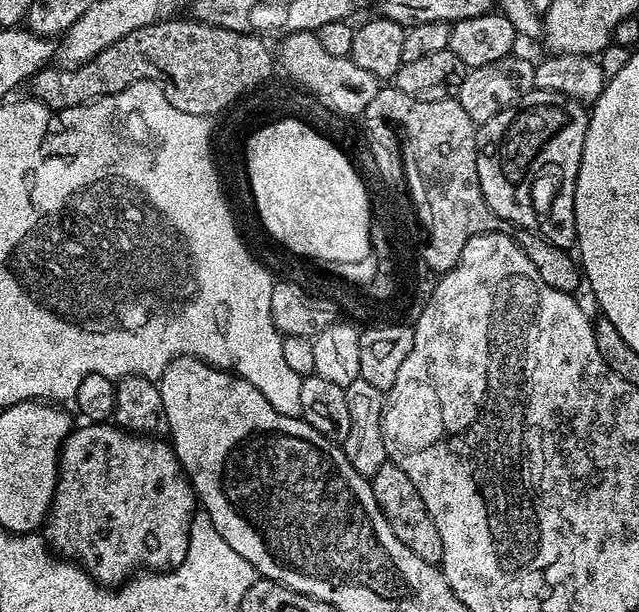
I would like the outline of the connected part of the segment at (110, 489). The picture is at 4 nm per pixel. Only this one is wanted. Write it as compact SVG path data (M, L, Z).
M87 422L86 427L71 430L62 443L62 450L58 456L58 482L54 484L54 499L50 502L48 512L48 526L54 543L62 551L67 551L69 558L77 562L78 566L94 580L95 583L114 589L126 582L135 573L145 569L150 573L165 573L175 567L179 567L184 561L186 550L190 544L190 523L194 519L196 510L196 496L194 488L190 486L189 479L178 462L178 454L174 452L169 442L161 443L146 433L131 433L113 422L105 423Z

